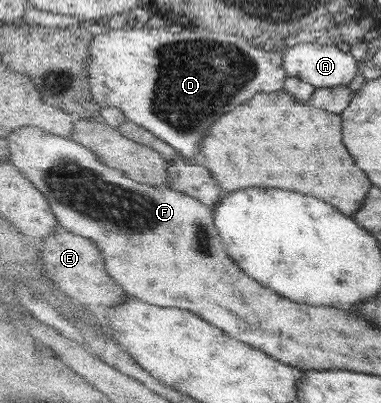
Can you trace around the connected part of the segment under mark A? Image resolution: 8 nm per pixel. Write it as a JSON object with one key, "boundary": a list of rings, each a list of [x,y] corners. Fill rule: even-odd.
{"boundary":[[[301,43],[283,50],[284,67],[288,76],[309,82],[316,88],[347,86],[359,74],[359,62],[345,46]]]}

